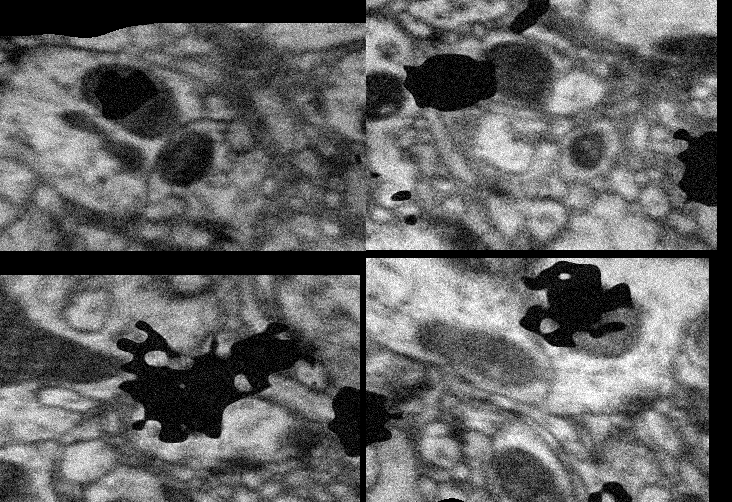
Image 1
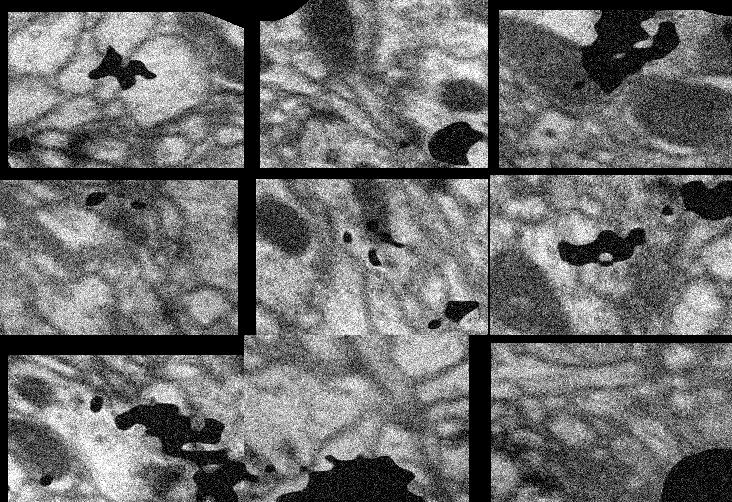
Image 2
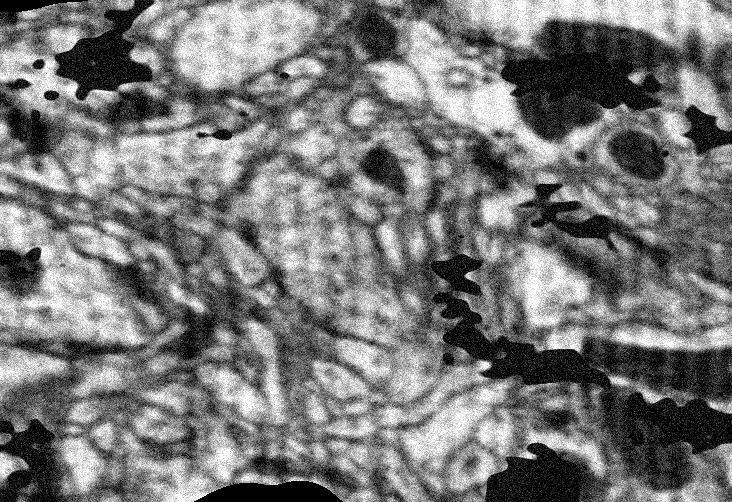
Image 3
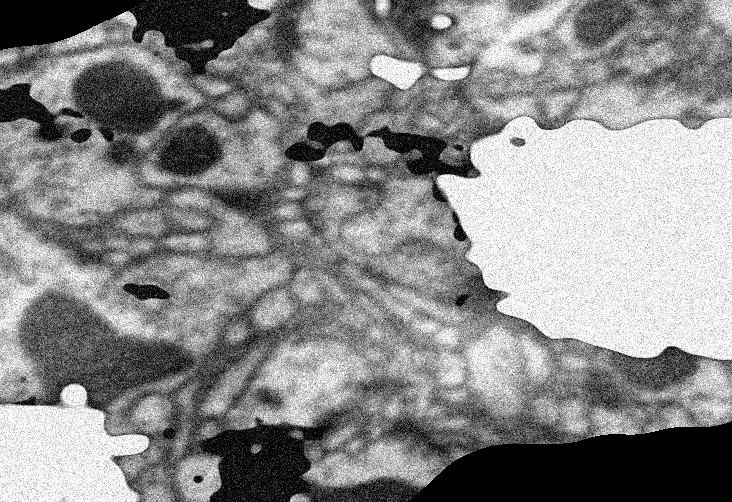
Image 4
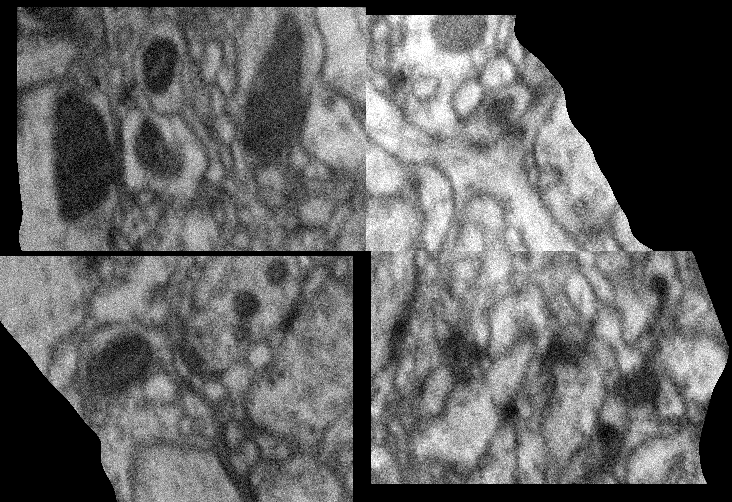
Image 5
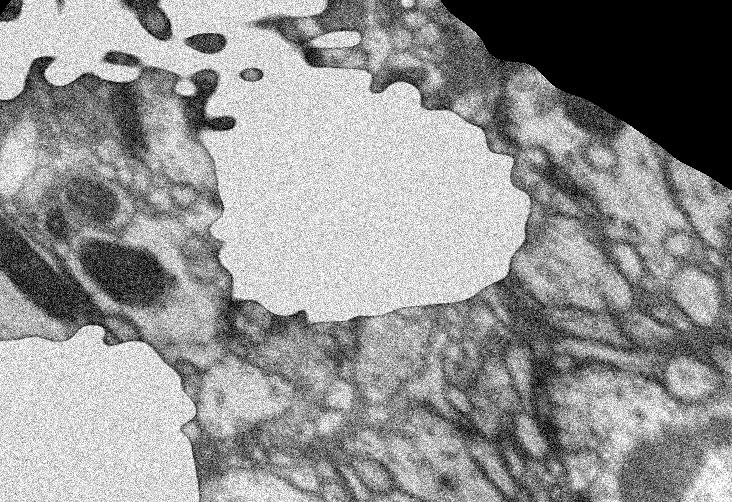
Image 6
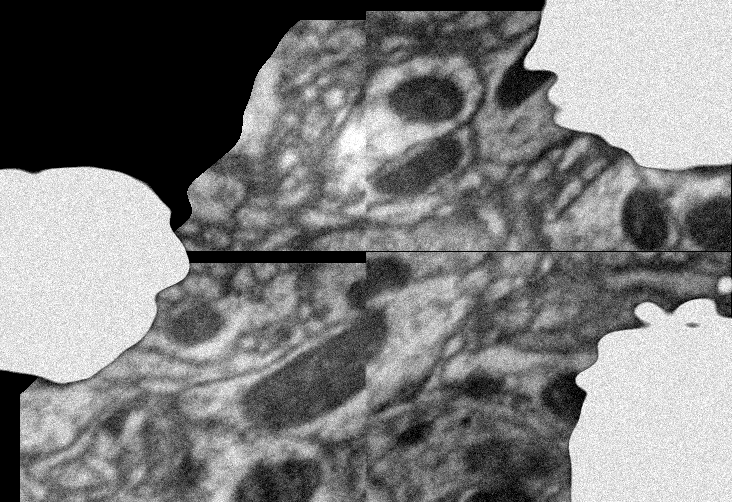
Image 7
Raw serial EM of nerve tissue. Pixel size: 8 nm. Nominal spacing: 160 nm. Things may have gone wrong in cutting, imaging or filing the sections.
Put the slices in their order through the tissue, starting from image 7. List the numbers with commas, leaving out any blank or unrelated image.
7, 1, 4, 6, 3, 5, 2

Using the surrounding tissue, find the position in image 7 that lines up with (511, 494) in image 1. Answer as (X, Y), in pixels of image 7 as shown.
(185, 309)

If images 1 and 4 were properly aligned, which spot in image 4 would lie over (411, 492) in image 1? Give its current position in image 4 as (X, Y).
(517, 419)

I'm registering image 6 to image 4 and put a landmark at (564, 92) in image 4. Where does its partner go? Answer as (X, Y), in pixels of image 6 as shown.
(180, 193)

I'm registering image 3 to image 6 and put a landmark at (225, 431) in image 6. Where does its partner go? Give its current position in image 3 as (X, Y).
(368, 58)

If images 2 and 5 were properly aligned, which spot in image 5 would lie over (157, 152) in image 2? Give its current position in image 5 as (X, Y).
(283, 482)

